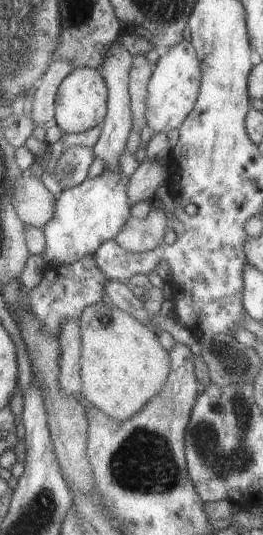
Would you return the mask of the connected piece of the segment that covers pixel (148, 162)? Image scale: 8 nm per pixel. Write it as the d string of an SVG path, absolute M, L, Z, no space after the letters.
M145 157L130 175L127 183L126 195L130 205L152 199L155 196L155 189L165 185L167 177L167 164Z

